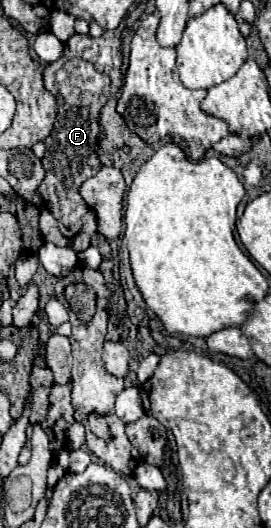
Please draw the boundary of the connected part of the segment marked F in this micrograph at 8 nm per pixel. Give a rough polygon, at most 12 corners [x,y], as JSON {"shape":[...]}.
{"shape":[[120,31],[70,37],[44,69],[58,117],[38,187],[68,239],[96,175],[98,115]]}

